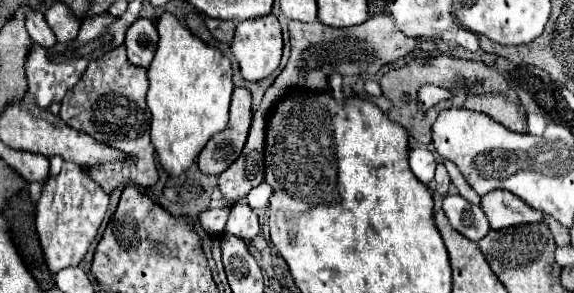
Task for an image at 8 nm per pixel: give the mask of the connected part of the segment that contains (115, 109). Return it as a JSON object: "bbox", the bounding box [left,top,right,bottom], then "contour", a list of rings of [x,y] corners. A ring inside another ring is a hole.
{"bbox":[59,47,157,191],"contour":[[[115,47],[105,53],[101,59],[95,59],[87,65],[85,73],[73,89],[61,101],[59,117],[73,129],[91,135],[97,141],[105,141],[111,147],[127,153],[127,158],[111,165],[101,165],[89,169],[87,173],[97,179],[97,183],[107,191],[115,191],[122,184],[136,184],[149,187],[157,183],[155,167],[155,147],[149,137],[151,129],[151,111],[145,103],[147,93],[147,71],[129,63],[125,47]]]}

